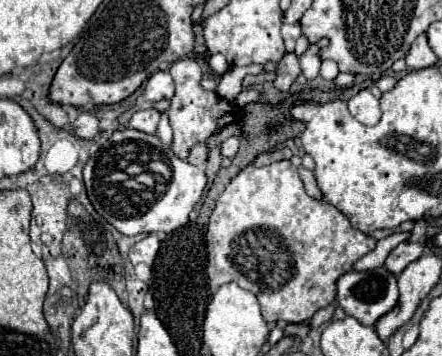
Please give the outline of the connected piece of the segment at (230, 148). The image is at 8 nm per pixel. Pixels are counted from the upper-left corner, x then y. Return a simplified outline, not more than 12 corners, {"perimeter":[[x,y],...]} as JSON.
{"perimeter":[[228,137],[222,145],[222,157],[234,157],[240,147],[238,137]]}

